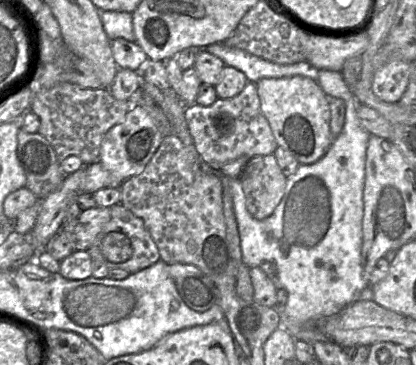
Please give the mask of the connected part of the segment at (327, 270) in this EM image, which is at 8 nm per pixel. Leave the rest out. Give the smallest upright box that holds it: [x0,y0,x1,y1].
[201,43,371,343]

